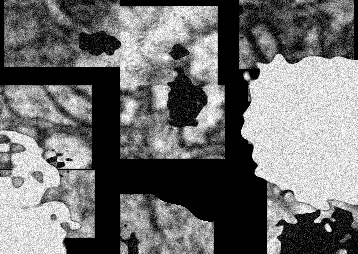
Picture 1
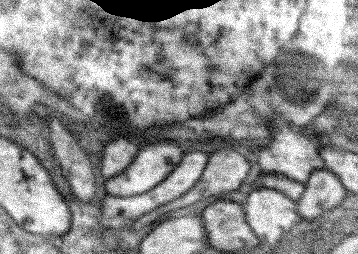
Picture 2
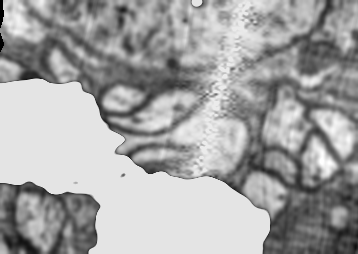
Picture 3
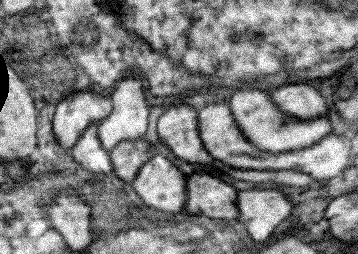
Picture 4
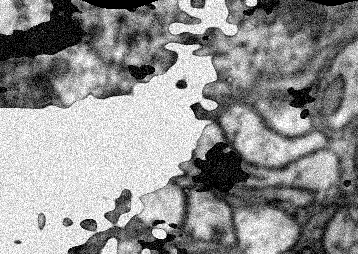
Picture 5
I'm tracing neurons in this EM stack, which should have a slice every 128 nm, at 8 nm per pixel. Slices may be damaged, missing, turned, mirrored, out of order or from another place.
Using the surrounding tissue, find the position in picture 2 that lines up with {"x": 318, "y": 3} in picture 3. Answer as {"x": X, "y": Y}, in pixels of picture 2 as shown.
{"x": 295, "y": 6}

